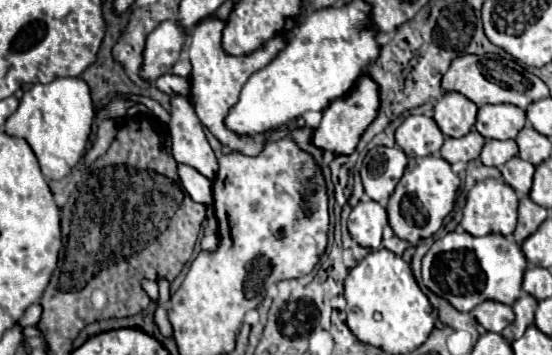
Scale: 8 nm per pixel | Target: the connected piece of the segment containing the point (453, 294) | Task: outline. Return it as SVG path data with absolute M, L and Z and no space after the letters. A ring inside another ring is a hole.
M457 230L435 240L423 256L423 284L437 296L449 300L461 312L471 312L485 300L511 306L521 294L525 266L525 254L515 240L501 234L473 238L471 234Z

